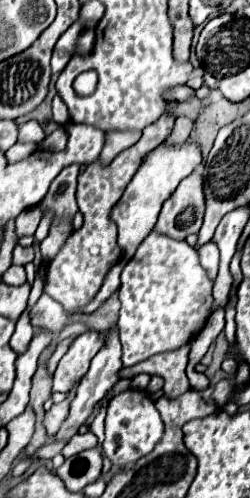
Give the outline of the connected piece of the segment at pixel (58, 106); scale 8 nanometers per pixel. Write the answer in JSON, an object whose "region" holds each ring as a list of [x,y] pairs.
{"region":[[[54,96],[52,112],[54,112],[54,120],[56,122],[60,122],[60,124],[68,122],[68,108],[66,108],[66,104],[64,104],[64,100],[60,96]]]}

